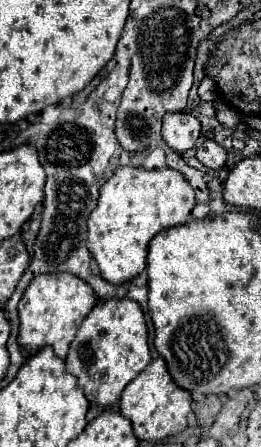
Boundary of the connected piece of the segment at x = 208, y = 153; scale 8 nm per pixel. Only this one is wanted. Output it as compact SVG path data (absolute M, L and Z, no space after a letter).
M206 140L198 150L196 150L196 158L212 170L220 170L226 164L226 150L214 142L214 140Z

